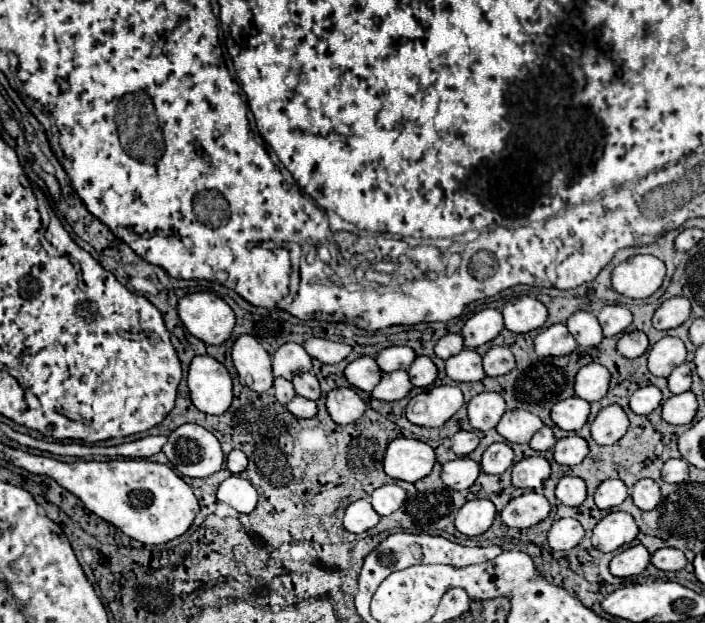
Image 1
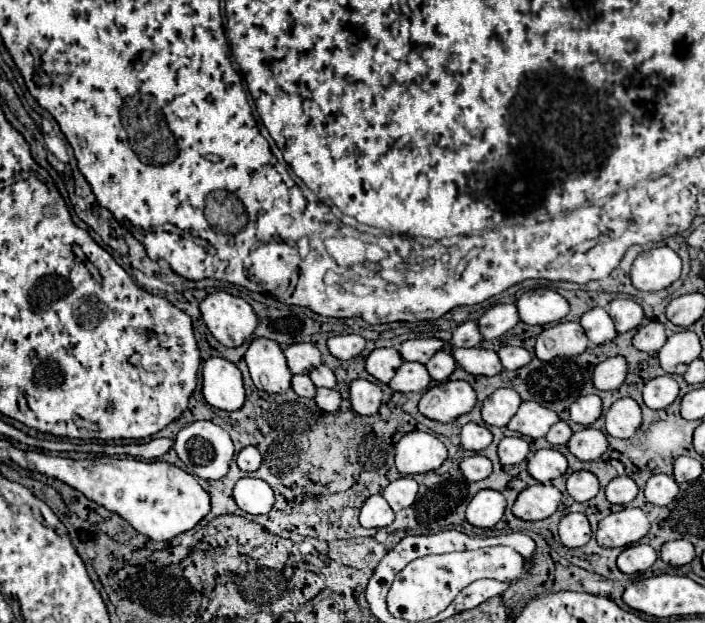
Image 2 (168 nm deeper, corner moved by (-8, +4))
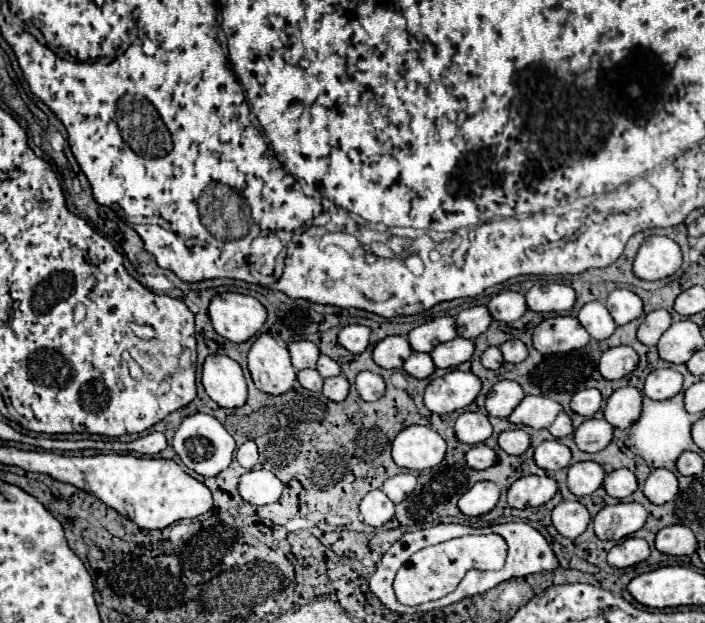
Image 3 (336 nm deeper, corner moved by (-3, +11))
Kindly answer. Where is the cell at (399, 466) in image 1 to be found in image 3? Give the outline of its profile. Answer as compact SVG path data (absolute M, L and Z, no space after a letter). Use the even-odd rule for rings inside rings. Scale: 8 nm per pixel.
M411 425L393 441L393 461L411 471L435 467L445 457L443 437L427 425Z

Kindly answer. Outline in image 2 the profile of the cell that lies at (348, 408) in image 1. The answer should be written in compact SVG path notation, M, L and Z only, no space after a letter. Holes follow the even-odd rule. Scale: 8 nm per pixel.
M354 380L350 384L350 408L360 416L376 414L382 404L382 390L368 380Z

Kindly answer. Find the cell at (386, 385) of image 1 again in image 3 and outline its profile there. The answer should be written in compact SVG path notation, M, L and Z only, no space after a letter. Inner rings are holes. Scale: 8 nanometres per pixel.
M417 351L411 353L411 357L405 361L403 369L405 369L409 375L417 377L417 379L425 379L425 377L429 377L429 375L435 371L431 355L429 355L429 353L417 353Z

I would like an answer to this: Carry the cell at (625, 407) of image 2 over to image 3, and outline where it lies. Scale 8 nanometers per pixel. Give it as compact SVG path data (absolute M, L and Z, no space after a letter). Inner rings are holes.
M635 387L617 389L605 403L605 419L619 429L631 427L641 417L641 391Z

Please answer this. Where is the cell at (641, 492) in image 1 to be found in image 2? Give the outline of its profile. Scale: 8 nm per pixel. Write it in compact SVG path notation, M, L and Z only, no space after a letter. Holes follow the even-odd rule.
M656 474L646 482L644 488L644 496L648 502L656 504L656 506L668 506L678 492L678 484L672 476L666 474Z

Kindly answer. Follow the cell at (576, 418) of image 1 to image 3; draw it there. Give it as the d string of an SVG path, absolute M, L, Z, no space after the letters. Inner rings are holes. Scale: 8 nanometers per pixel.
M583 389L579 393L575 393L575 397L571 399L571 409L579 415L585 417L593 417L599 409L601 409L601 393L599 389Z

